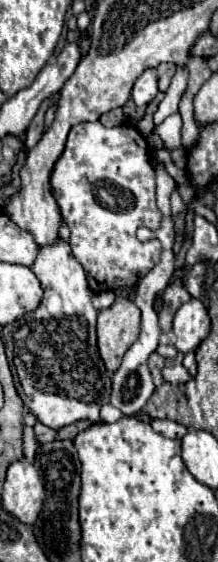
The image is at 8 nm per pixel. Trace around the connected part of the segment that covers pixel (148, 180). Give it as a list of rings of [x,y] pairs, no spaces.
[[[93,121],[93,123],[79,123],[75,127],[71,127],[71,133],[67,137],[67,145],[61,153],[61,157],[55,161],[53,165],[53,171],[51,171],[51,179],[49,179],[49,185],[51,185],[51,193],[59,205],[59,211],[61,211],[61,217],[63,221],[67,223],[69,231],[71,231],[71,251],[73,251],[73,257],[83,265],[85,273],[87,273],[87,279],[91,281],[91,287],[93,291],[113,291],[113,287],[119,287],[119,285],[125,285],[125,283],[135,283],[139,277],[145,277],[161,259],[161,241],[159,239],[151,239],[151,241],[137,241],[135,237],[135,231],[137,227],[145,225],[149,229],[159,229],[161,227],[161,211],[157,209],[157,203],[155,203],[155,169],[151,165],[151,157],[149,157],[149,151],[147,151],[147,141],[141,137],[141,133],[131,127],[131,125],[119,125],[119,127],[113,127],[113,129],[107,129],[103,127],[99,121]]]

